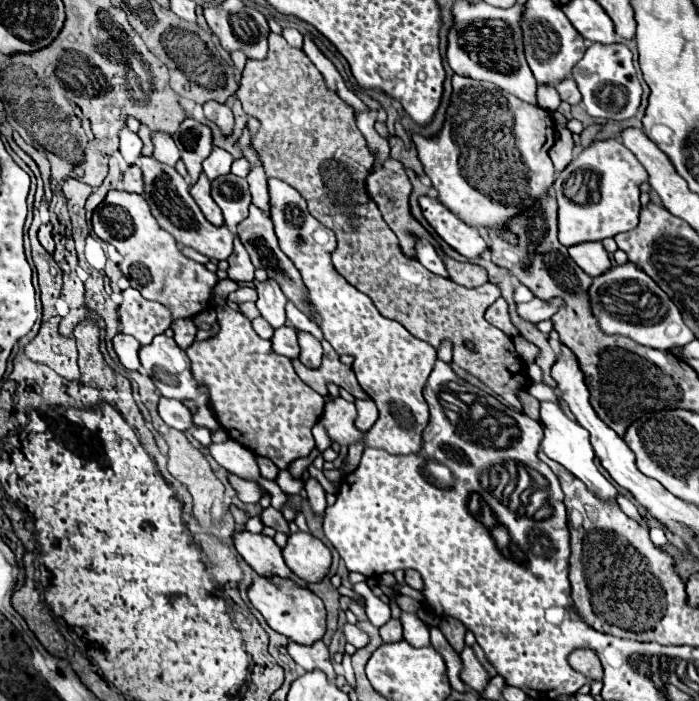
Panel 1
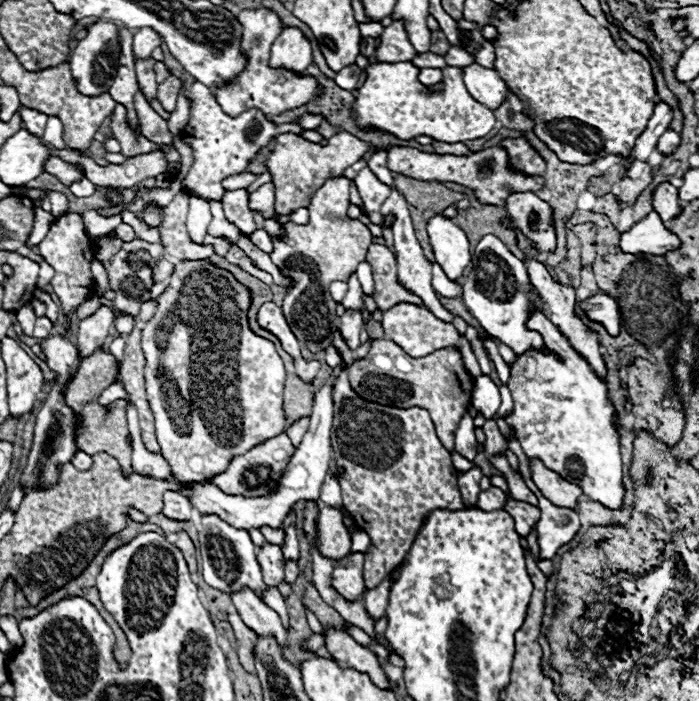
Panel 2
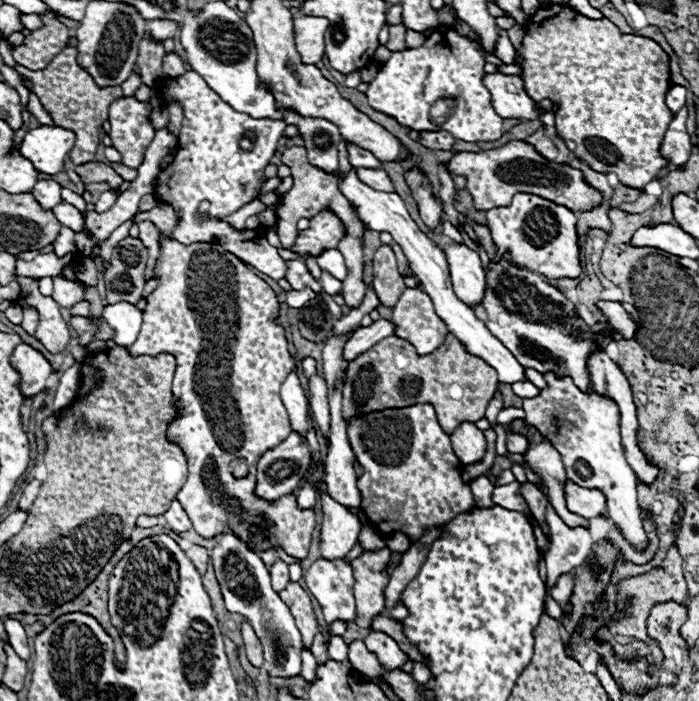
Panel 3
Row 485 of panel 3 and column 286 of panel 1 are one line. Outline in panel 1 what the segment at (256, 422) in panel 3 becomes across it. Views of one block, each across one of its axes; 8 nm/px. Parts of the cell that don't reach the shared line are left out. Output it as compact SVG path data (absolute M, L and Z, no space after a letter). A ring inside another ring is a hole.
M270 178L270 218L276 226L280 250L294 262L310 292L310 302L318 312L318 326L324 338L338 354L354 356L354 372L364 392L378 406L378 420L368 432L360 432L358 442L366 448L380 448L388 454L406 456L420 452L422 432L430 420L428 404L422 396L426 380L438 360L436 350L414 338L402 324L388 320L376 312L372 300L348 284L332 266L330 252L336 248L336 236L322 226L306 208L306 200L286 182ZM296 238L304 238L298 246Z

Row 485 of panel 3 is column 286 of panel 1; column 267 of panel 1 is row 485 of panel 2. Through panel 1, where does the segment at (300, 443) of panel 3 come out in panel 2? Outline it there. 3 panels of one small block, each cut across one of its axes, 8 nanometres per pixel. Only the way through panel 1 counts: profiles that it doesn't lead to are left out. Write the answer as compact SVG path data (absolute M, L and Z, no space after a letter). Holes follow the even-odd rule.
M280 434L280 436L274 436L272 440L266 440L264 444L258 444L256 448L252 448L244 456L234 456L230 460L226 472L216 474L208 480L210 480L210 484L218 486L224 494L248 496L248 498L266 496L270 492L270 488L274 486L274 482L282 476L282 470L286 468L292 454L294 454L294 446L292 446L290 438L286 434Z

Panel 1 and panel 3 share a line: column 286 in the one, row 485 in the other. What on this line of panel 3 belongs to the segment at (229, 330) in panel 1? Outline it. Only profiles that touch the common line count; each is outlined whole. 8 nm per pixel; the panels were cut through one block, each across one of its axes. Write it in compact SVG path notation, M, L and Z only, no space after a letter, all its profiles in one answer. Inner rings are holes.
M416 404L408 408L392 408L376 412L376 418L358 416L348 426L348 440L354 456L364 466L364 474L358 480L360 492L364 492L362 510L376 530L382 534L404 532L412 540L418 540L430 526L444 524L454 516L468 512L474 506L470 486L462 482L462 462L452 452L450 436L442 430L432 404Z

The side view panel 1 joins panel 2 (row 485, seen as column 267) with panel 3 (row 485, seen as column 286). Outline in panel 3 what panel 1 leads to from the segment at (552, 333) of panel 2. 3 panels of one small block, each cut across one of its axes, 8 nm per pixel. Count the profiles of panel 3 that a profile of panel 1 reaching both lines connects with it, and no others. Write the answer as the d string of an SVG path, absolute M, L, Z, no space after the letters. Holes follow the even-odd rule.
M544 374L548 388L540 390L538 398L524 398L524 420L528 420L528 424L536 426L540 430L542 436L548 436L554 444L554 448L560 452L568 480L580 484L582 488L596 488L596 490L604 490L606 498L608 498L608 514L612 518L612 522L620 528L622 536L630 542L630 546L638 552L648 548L648 534L644 530L644 518L642 518L642 508L638 504L638 490L636 490L636 472L632 470L632 466L626 462L626 454L624 448L620 444L620 410L618 406L608 400L606 396L600 396L596 392L582 392L578 386L572 384L572 380L562 378L558 380L556 376L548 376Z

